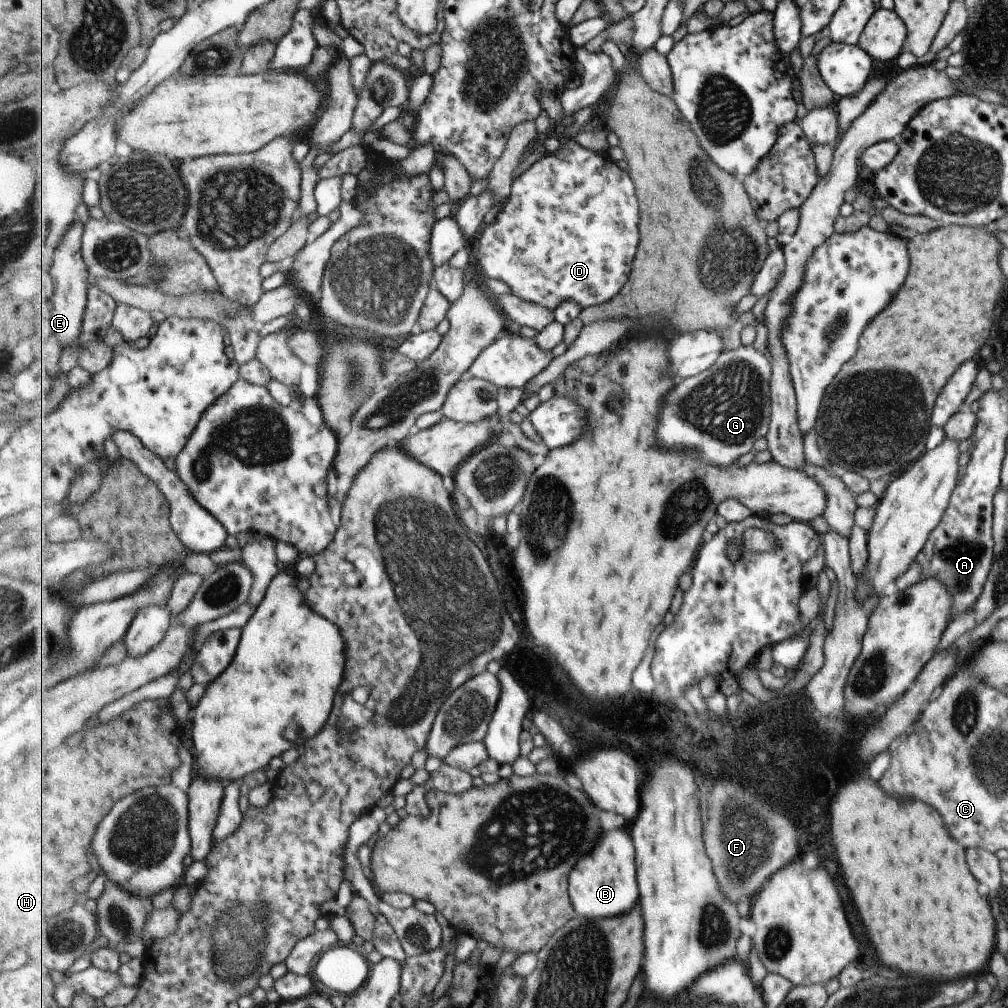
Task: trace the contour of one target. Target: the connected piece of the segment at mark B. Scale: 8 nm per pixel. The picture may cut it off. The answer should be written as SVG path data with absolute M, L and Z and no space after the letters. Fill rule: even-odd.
M625 828L611 830L599 838L599 846L579 860L570 876L570 898L578 916L591 920L621 916L629 912L639 900L639 882L637 882L637 856L633 838Z

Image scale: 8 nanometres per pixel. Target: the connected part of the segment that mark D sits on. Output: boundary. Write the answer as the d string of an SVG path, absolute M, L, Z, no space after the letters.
M575 137L569 138L567 142L561 145L559 150L547 153L524 173L513 179L512 191L508 198L503 210L497 214L493 224L489 225L473 244L471 262L476 265L476 269L483 277L503 282L517 298L523 298L523 300L533 302L533 304L541 304L549 310L555 310L561 302L566 301L576 303L581 309L597 306L598 304L605 304L607 300L615 298L621 292L621 288L627 284L627 274L631 276L633 260L635 260L635 254L637 254L641 212L639 212L639 198L637 198L635 184L633 184L631 176L625 170L621 170L615 162L611 162L606 154L595 150L587 150L575 140Z

